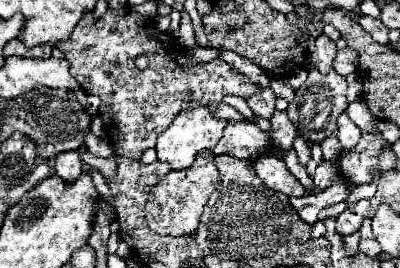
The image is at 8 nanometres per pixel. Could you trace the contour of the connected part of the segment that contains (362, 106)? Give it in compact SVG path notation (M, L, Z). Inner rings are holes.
M358 98L356 102L352 102L350 106L348 106L348 116L350 116L350 120L358 126L358 128L362 128L364 132L366 130L370 130L370 132L376 132L378 134L378 128L376 128L376 118L370 114L370 110L366 108L366 102L362 100L362 98Z

